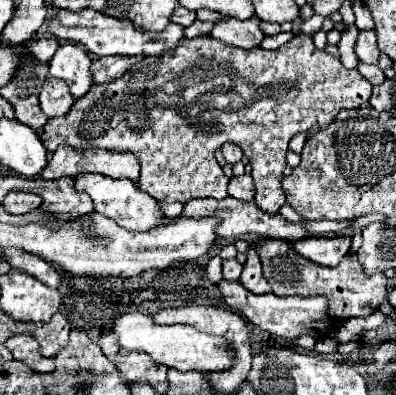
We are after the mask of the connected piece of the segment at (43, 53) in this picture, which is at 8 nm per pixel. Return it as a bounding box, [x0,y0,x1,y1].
[28,39,58,63]

